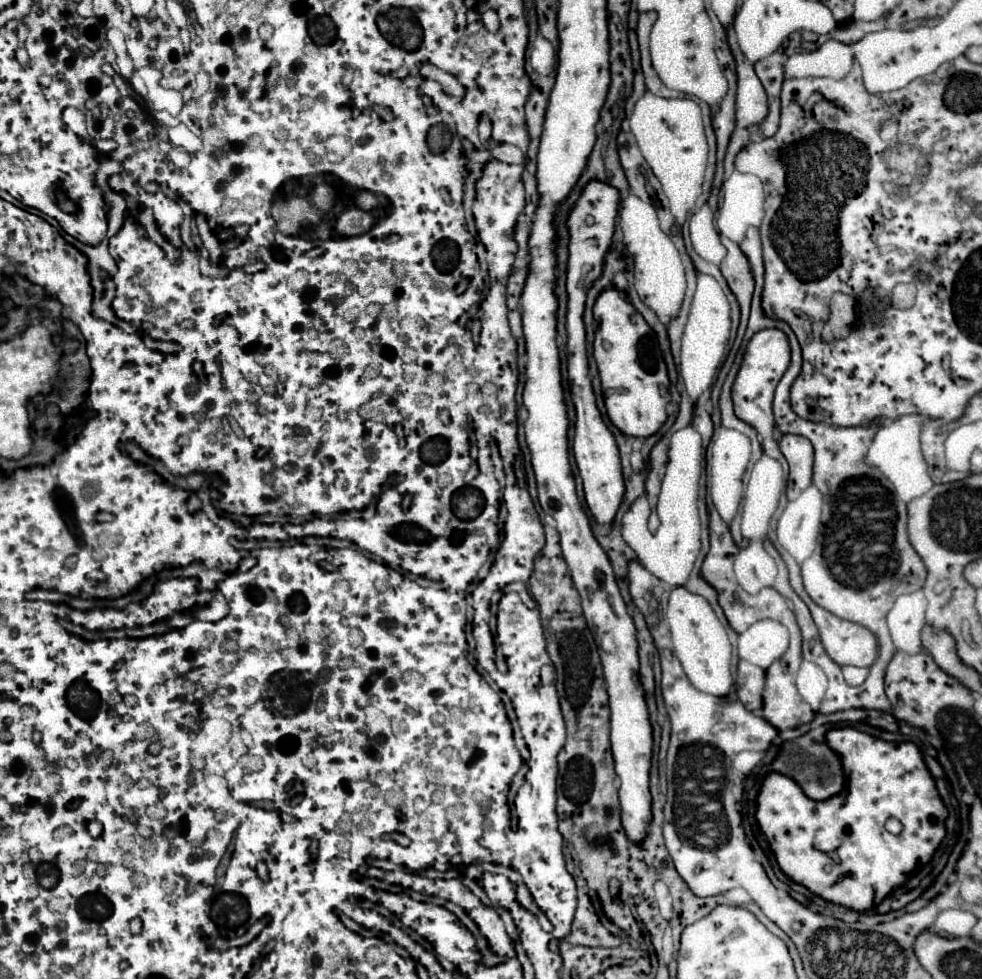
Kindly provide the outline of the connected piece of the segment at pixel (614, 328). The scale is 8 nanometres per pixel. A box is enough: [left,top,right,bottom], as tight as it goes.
[593,288,669,438]

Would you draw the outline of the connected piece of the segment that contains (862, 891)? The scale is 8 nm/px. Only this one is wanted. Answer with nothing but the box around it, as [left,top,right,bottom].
[755,728,947,912]

